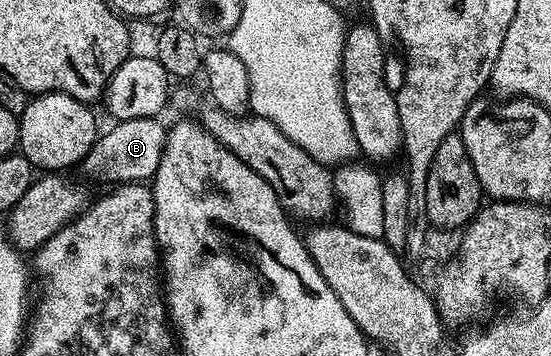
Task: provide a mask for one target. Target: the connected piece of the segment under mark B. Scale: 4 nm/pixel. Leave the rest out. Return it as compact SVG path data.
M156 117L117 120L110 132L102 131L85 155L83 169L86 178L93 184L109 184L105 186L139 184L152 179L165 148L167 130L161 122Z

